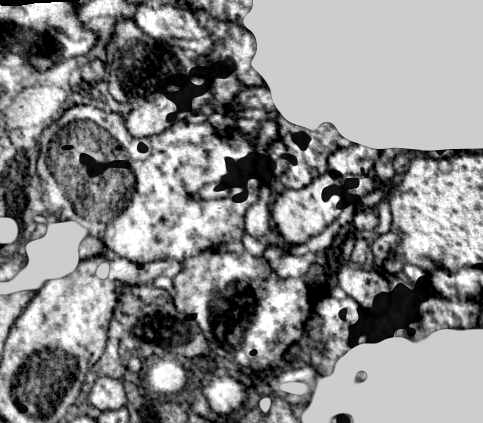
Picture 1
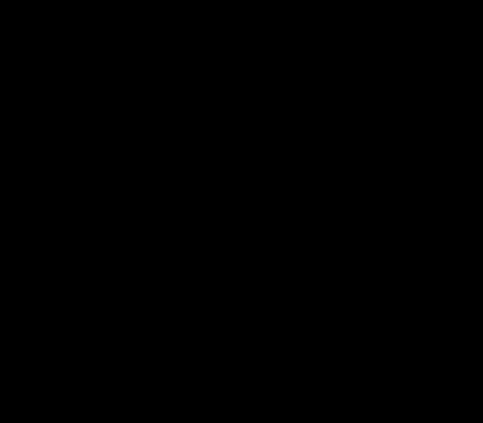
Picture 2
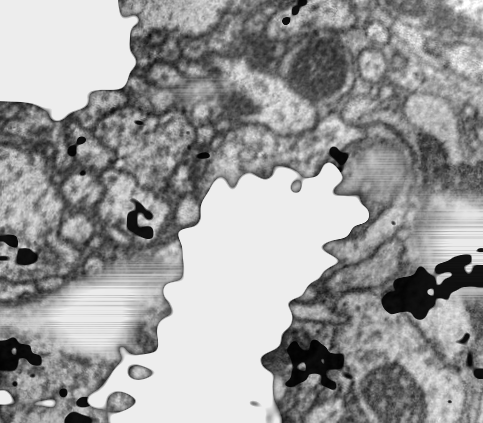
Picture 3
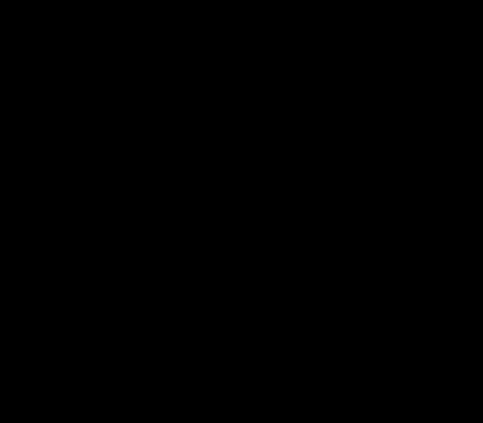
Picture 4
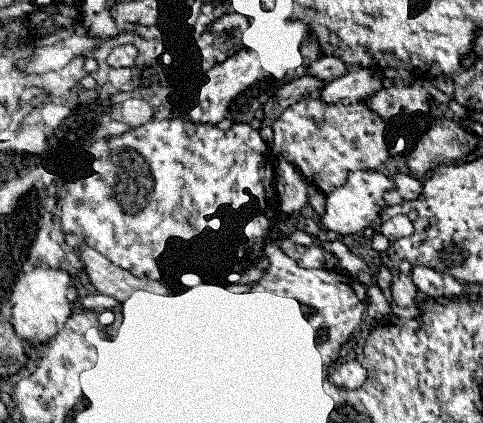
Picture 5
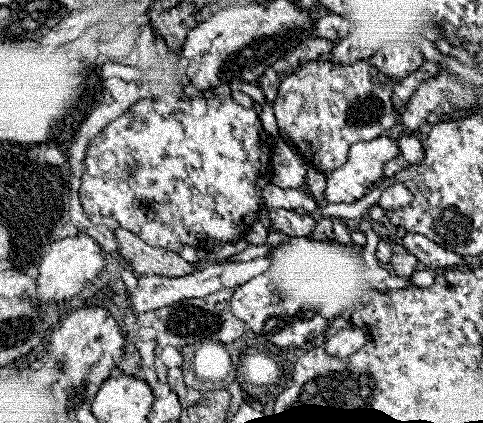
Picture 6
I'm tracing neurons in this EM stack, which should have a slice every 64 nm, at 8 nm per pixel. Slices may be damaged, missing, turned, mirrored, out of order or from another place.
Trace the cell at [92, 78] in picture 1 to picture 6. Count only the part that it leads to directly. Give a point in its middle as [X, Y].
[110, 29]

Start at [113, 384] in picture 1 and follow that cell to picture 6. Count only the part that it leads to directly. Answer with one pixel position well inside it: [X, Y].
[166, 410]

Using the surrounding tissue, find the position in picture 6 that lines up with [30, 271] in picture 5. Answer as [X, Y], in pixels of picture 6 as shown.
[56, 244]

